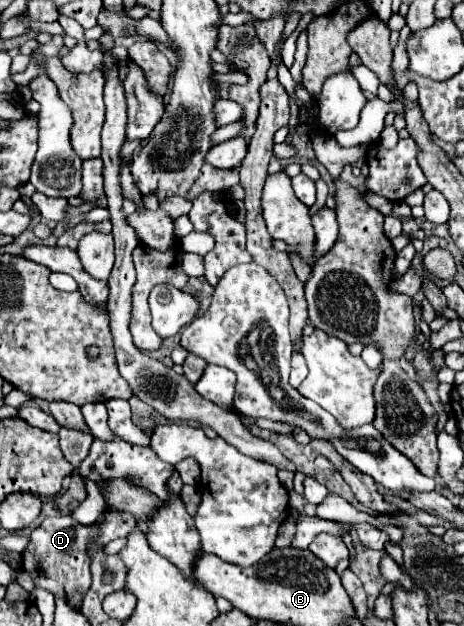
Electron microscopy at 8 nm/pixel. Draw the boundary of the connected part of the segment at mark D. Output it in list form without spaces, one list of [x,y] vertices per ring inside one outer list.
[[[102,511],[104,521],[96,521],[92,525],[78,523],[72,513],[48,517],[42,521],[42,527],[36,527],[30,535],[28,547],[22,551],[22,567],[32,575],[32,581],[36,587],[48,589],[52,595],[62,597],[70,607],[80,609],[84,595],[90,589],[92,575],[90,575],[90,563],[92,557],[88,553],[90,545],[104,547],[112,539],[118,539],[122,535],[128,535],[130,529],[136,525],[136,519],[130,513],[114,513],[114,511]]]

